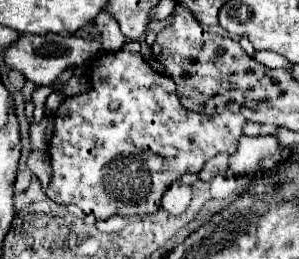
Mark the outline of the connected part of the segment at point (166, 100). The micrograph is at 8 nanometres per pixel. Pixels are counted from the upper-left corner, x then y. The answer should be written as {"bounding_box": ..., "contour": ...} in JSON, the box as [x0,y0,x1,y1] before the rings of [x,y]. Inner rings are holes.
{"bounding_box":[46,50,244,220],"contour":[[[118,50],[118,52],[106,52],[102,56],[98,56],[92,66],[88,68],[88,78],[90,78],[90,90],[86,94],[80,94],[80,96],[72,96],[72,98],[66,98],[60,108],[54,112],[54,134],[52,134],[52,140],[50,140],[50,146],[48,146],[48,152],[50,152],[50,162],[52,162],[52,182],[46,190],[46,196],[58,204],[74,204],[78,206],[84,214],[92,214],[96,220],[108,220],[110,216],[146,216],[146,214],[154,214],[160,210],[160,202],[162,202],[162,196],[164,192],[174,184],[178,182],[186,172],[190,174],[198,174],[204,166],[204,162],[208,162],[210,158],[214,158],[216,154],[220,152],[226,152],[226,154],[234,154],[236,148],[238,148],[238,140],[240,136],[244,136],[244,116],[238,116],[236,112],[222,112],[222,114],[214,114],[214,116],[206,116],[206,114],[198,114],[198,112],[190,112],[186,110],[180,100],[178,100],[178,86],[174,84],[174,80],[170,80],[170,76],[164,76],[164,74],[158,74],[150,64],[148,60],[142,58],[142,54],[130,54],[130,52],[124,52],[124,50]],[[116,102],[118,104],[118,110],[110,110],[110,104]]]}

